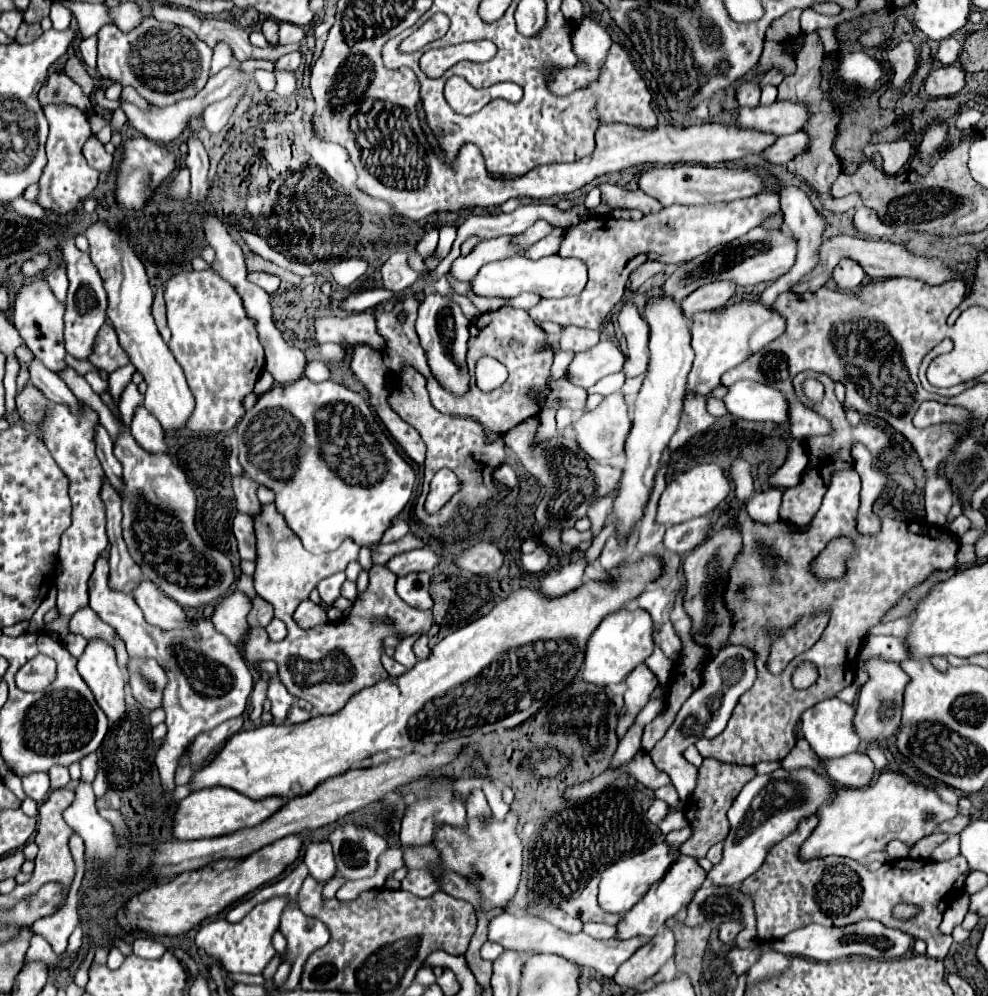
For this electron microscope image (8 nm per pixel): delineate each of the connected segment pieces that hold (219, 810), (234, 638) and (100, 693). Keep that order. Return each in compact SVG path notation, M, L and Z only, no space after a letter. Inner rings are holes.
M204 788L198 792L192 792L188 798L184 798L178 804L176 816L174 816L174 836L178 840L202 840L202 838L218 838L224 834L234 834L244 828L258 826L266 818L270 818L280 804L284 804L286 798L282 796L268 796L264 800L252 800L232 788Z
M234 590L220 604L216 604L210 620L220 634L224 634L236 648L242 650L252 630L252 626L248 624L250 610L252 610L252 598L240 590Z
M90 640L78 658L78 672L92 690L110 722L124 714L124 674L116 664L116 650L106 640Z

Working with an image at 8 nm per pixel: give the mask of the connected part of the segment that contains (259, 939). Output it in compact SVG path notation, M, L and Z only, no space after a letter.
M270 898L264 904L256 904L238 924L230 924L224 918L216 918L206 922L206 926L198 928L196 946L204 948L208 956L222 962L228 972L246 972L246 974L262 974L266 964L276 956L272 946L272 936L280 926L280 916L284 908L290 904L290 898Z

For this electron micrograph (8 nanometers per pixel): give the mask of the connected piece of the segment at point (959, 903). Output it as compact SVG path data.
M962 894L958 900L954 900L950 904L950 908L944 912L944 918L942 918L940 926L938 926L940 934L952 934L952 926L962 922L962 918L968 912L968 898L970 898L968 894Z

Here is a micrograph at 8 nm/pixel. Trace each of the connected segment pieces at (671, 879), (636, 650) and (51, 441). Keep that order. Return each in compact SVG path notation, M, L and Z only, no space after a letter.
M680 854L680 858L672 864L672 868L668 870L668 874L656 882L656 886L652 886L648 890L648 894L620 920L618 924L618 938L626 940L626 938L634 938L634 936L646 936L652 938L656 934L656 930L668 920L674 918L678 914L682 914L686 910L686 906L690 904L690 900L694 898L696 890L702 886L702 882L706 880L706 872L704 868L692 858L692 856L684 856Z
M618 610L614 614L608 614L600 626L594 630L594 634L588 640L586 646L586 660L582 668L582 676L586 682L598 684L598 686L608 686L626 680L626 676L654 650L654 622L652 616L642 610Z
M52 406L44 418L44 424L40 426L44 444L48 446L50 454L58 462L58 466L64 470L64 474L70 480L70 500L72 500L72 524L62 534L62 546L60 546L60 562L62 562L62 574L56 578L56 590L58 590L58 602L56 610L58 616L54 622L46 624L46 632L52 638L64 640L68 636L68 622L72 614L88 604L88 578L94 570L96 558L104 552L108 546L106 538L106 516L104 516L104 504L98 496L102 488L102 466L94 454L94 426L98 424L98 416L94 410L86 408L82 418L76 418L68 412L66 406Z

